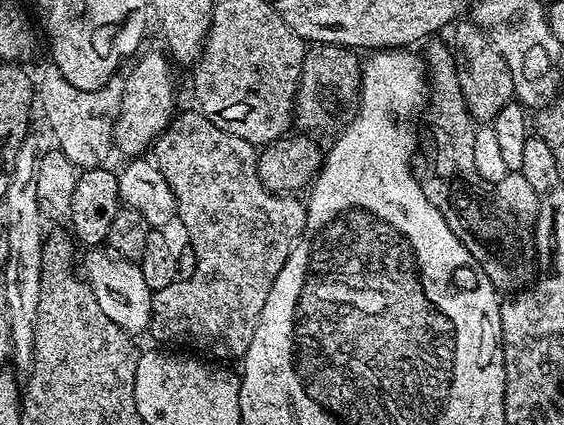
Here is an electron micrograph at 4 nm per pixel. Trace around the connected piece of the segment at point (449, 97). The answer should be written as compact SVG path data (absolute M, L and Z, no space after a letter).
M432 41L425 53L425 65L429 71L429 109L431 108L431 138L435 143L427 154L423 174L418 175L419 186L425 192L429 204L445 216L445 224L469 248L473 260L481 264L485 276L499 292L518 292L531 285L537 274L535 248L530 237L523 235L524 227L506 210L497 205L493 197L492 183L477 172L473 160L473 140L477 123L465 104L465 96L459 83L460 67L451 55L450 45Z

